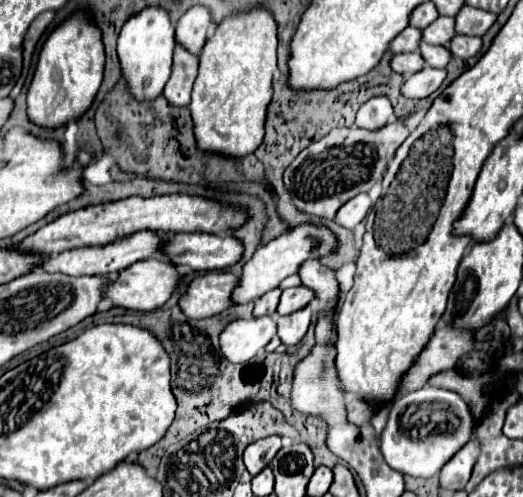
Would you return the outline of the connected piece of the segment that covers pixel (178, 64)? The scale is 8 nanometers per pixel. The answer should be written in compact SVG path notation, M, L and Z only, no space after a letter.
M175 46L173 54L173 74L165 86L163 96L167 98L169 106L189 106L191 102L191 88L197 78L197 64L199 58L189 54L183 46Z

